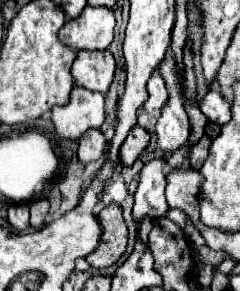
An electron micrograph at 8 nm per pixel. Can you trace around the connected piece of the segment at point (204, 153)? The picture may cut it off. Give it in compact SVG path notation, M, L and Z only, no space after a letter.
M203 136L203 138L191 148L191 160L189 160L189 164L191 164L193 170L201 170L203 162L205 162L207 156L209 156L209 146L211 146L211 138L209 138L209 136Z

